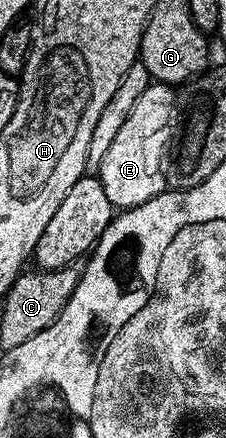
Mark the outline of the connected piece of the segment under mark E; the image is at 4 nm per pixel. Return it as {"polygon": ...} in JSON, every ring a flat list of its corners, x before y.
{"polygon":[[150,82,135,106,131,106,131,114,127,114,127,122,123,122,107,154,103,154,99,179,114,209,134,208,166,191,163,161,166,159,165,143,169,140,169,123,173,120,173,92,168,84]]}

